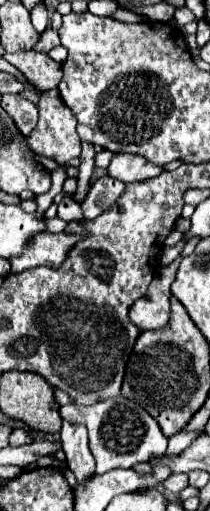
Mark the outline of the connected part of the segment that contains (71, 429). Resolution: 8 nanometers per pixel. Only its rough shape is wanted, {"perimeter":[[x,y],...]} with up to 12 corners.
{"perimeter":[[64,422],[62,450],[78,484],[94,476],[84,426]]}

